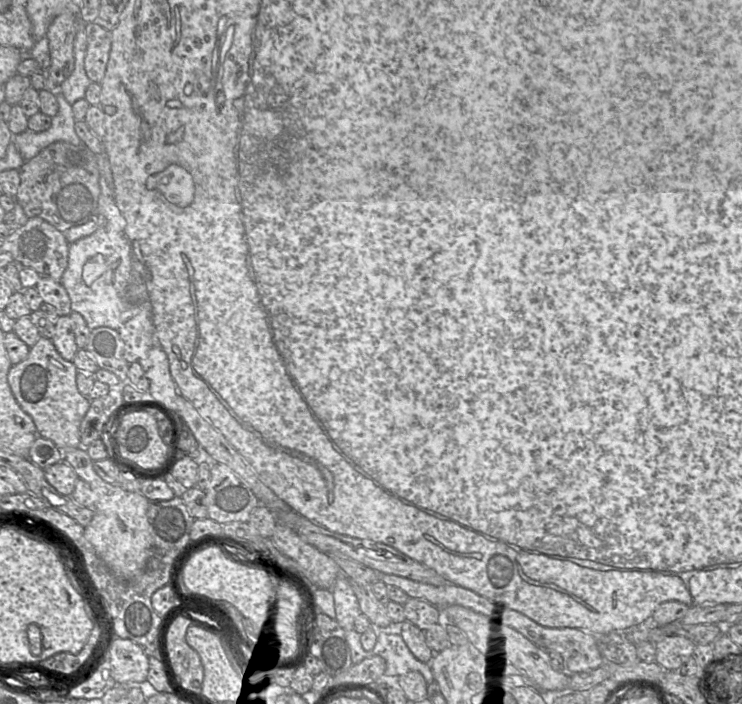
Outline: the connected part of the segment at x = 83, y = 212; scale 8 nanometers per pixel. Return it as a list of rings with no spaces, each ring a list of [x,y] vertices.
[[[52,143],[34,158],[25,161],[19,174],[20,184],[15,199],[29,219],[41,218],[60,232],[95,219],[100,175],[95,154],[83,143]]]

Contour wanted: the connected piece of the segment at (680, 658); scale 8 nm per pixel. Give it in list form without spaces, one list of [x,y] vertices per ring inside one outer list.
[[[669,635],[655,642],[656,660],[664,670],[677,670],[690,656],[695,644],[680,635]]]

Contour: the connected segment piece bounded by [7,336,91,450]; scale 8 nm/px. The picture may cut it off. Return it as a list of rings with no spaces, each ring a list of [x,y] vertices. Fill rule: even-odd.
[[[43,337],[30,347],[27,358],[11,366],[8,383],[21,408],[32,418],[41,437],[51,440],[61,450],[81,446],[80,425],[91,400],[77,388],[77,367],[64,359],[51,338]]]

